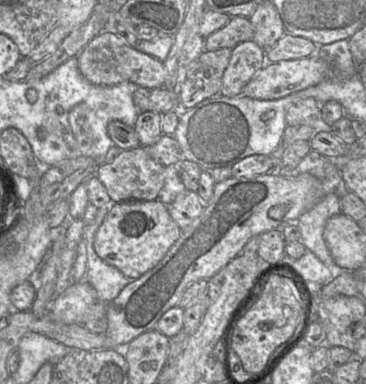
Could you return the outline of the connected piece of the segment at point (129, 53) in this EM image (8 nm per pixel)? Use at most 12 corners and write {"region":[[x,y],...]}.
{"region":[[110,29],[76,58],[94,85],[163,87],[163,62]]}

